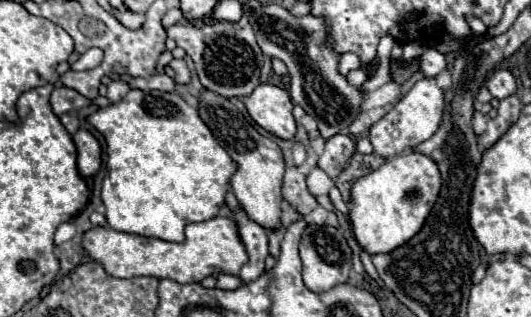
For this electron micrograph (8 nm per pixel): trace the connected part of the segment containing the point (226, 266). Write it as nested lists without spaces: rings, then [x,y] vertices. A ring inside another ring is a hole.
[[[215,216],[205,222],[185,226],[185,242],[165,242],[159,238],[145,238],[125,232],[115,232],[113,228],[93,228],[83,236],[83,248],[87,254],[103,264],[103,268],[115,278],[135,278],[153,276],[169,278],[179,284],[201,282],[207,276],[231,274],[237,276],[241,266],[249,260],[245,244],[241,242],[237,224],[227,216]]]

